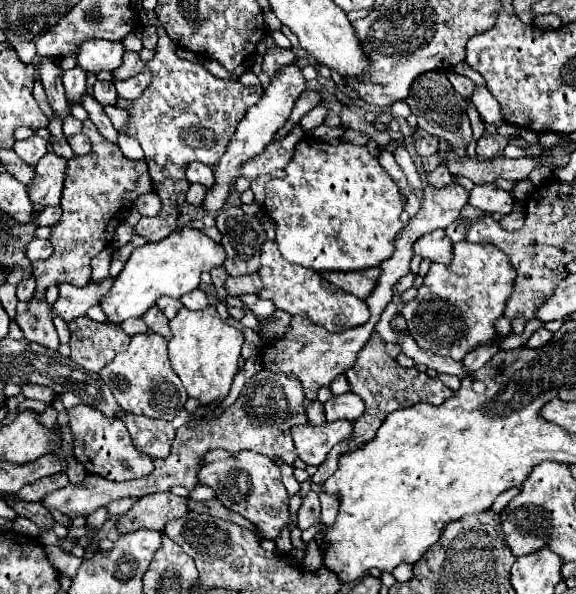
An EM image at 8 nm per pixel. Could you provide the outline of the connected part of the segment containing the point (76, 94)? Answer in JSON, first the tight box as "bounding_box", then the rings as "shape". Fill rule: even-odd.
{"bounding_box":[63,68,87,102],"shape":[[[71,68],[63,72],[63,84],[67,90],[67,100],[75,100],[81,102],[81,94],[85,92],[85,80],[87,80],[87,72],[83,68]]]}

